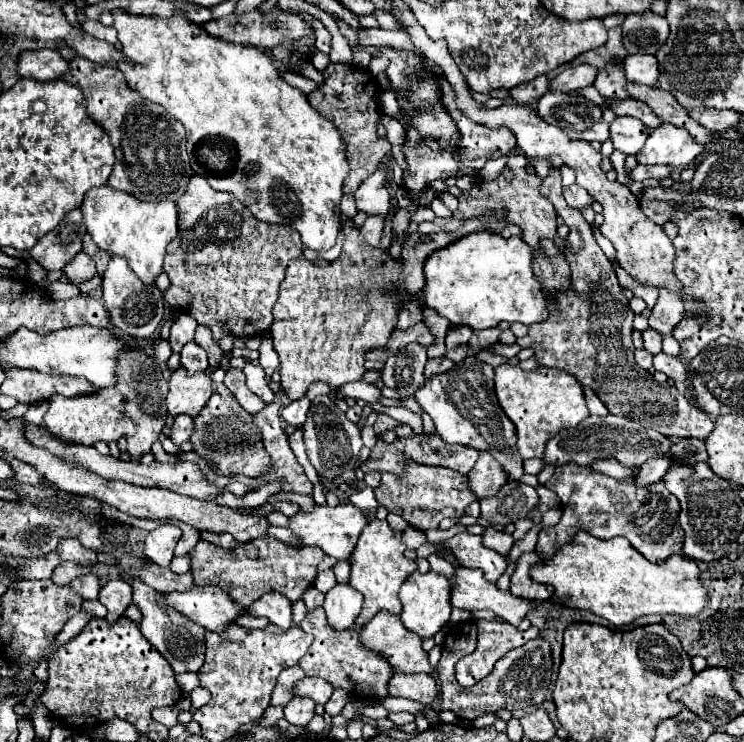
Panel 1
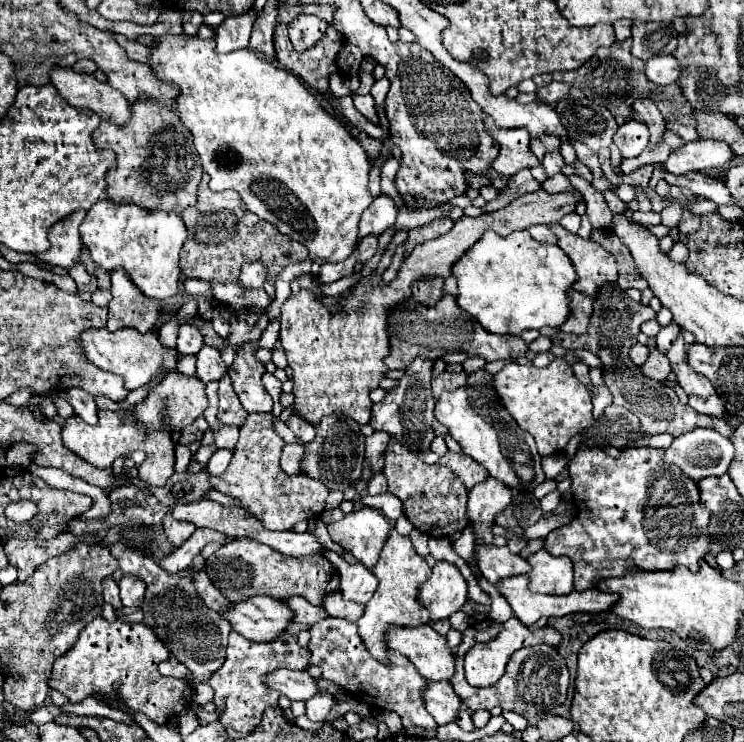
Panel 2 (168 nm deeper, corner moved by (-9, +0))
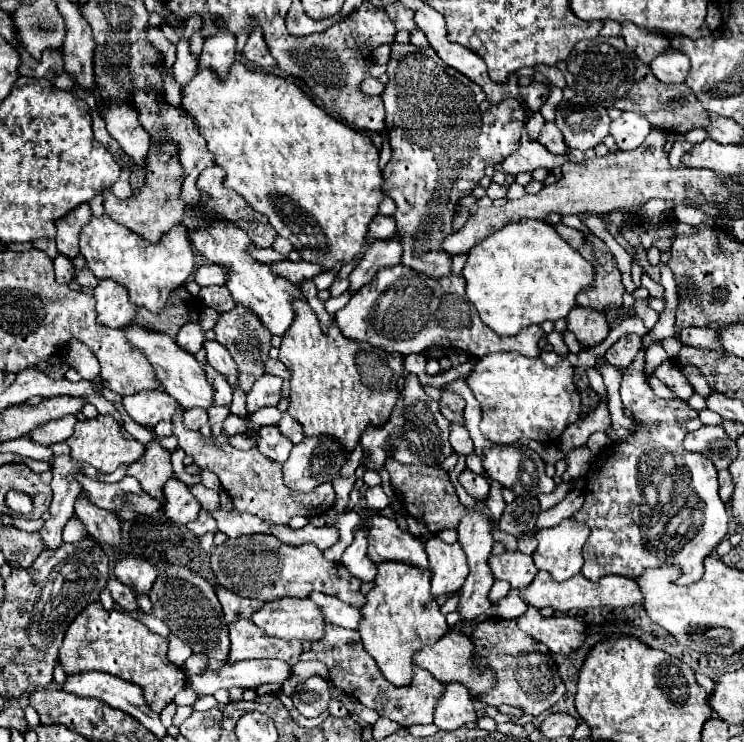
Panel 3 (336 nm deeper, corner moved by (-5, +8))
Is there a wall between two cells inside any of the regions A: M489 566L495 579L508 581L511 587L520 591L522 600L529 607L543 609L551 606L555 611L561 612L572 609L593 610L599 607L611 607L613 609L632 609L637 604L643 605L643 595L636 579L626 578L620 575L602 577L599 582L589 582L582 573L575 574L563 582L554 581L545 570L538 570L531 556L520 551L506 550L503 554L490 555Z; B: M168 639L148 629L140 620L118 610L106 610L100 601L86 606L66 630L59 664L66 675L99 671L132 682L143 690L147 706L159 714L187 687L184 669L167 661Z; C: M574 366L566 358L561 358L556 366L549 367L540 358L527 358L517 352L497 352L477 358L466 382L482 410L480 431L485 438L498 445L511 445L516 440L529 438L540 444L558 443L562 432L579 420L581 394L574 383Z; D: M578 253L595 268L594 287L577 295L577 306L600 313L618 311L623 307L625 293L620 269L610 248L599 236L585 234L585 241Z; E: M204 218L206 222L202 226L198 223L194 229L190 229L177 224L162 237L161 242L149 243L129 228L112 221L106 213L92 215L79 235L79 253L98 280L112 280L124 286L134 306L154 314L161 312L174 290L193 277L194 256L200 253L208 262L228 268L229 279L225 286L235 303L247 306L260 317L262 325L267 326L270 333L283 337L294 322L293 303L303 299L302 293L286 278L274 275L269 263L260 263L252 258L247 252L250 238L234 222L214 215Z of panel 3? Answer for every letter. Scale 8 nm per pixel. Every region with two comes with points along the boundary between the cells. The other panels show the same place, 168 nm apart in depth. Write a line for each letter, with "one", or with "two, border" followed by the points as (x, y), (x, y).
A: two, border (538, 570), (533, 580), (519, 590)
B: one
C: one
D: one
E: two, border (185, 227), (189, 243), (195, 252)

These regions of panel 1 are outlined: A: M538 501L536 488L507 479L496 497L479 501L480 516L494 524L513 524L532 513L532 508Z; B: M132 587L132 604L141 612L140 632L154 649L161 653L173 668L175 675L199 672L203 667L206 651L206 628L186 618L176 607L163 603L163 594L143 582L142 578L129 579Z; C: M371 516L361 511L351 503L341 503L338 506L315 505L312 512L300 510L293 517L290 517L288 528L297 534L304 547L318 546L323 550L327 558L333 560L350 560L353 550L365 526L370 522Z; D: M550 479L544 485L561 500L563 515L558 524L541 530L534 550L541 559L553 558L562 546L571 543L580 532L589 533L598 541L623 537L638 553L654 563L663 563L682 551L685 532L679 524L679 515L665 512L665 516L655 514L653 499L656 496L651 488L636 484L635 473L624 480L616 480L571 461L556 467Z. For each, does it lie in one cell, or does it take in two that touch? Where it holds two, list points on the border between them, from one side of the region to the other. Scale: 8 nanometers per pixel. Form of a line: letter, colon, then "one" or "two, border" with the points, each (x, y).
A: one
B: one
C: one
D: one

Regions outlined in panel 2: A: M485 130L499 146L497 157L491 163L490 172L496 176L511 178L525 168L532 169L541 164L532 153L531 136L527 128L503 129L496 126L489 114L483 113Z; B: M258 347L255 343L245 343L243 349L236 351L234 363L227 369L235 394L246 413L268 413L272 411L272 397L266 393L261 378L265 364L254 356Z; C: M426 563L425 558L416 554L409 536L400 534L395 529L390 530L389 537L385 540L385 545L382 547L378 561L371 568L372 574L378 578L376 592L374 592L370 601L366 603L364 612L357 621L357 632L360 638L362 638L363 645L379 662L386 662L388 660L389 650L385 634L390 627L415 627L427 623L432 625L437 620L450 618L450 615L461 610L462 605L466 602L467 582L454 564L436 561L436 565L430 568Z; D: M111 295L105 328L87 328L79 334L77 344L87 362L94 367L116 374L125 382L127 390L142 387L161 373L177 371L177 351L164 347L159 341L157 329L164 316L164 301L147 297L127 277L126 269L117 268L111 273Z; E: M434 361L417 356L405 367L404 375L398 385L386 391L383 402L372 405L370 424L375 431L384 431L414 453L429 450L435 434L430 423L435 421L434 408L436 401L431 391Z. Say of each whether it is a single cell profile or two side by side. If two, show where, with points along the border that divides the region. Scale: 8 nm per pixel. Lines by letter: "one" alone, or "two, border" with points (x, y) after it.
A: one
B: one
C: two, border (431, 568), (429, 577), (417, 587), (416, 594), (417, 601), (429, 614), (429, 622)
D: two, border (105, 327), (112, 331), (126, 326), (137, 329), (142, 333), (152, 330), (156, 331)
E: one

